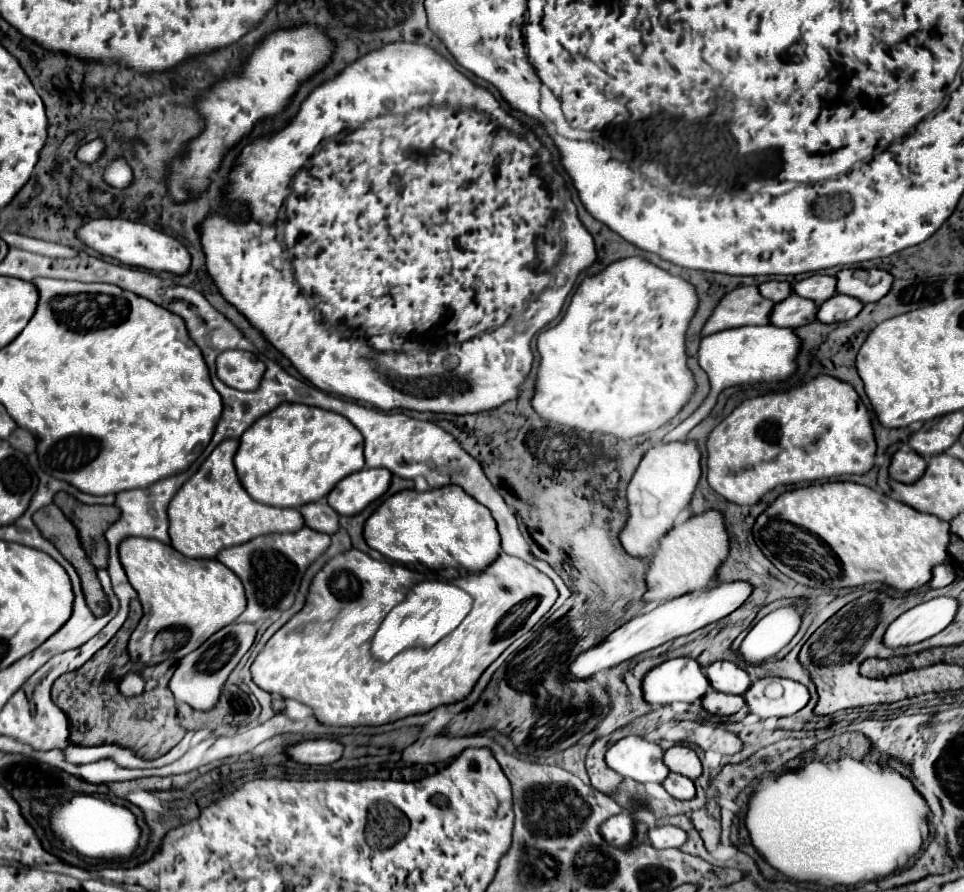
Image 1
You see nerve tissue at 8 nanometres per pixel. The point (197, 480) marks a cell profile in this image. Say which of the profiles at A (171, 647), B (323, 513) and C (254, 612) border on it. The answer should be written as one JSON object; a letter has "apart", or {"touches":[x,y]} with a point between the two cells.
{"A":{"touches":[189,557]},"B":{"touches":[302,516]},"C":{"touches":[260,535]}}

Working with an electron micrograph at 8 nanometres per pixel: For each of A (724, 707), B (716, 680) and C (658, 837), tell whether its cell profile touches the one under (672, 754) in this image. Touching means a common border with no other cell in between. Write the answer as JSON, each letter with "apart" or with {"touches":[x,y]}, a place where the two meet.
{"A":"apart","B":"apart","C":"apart"}

